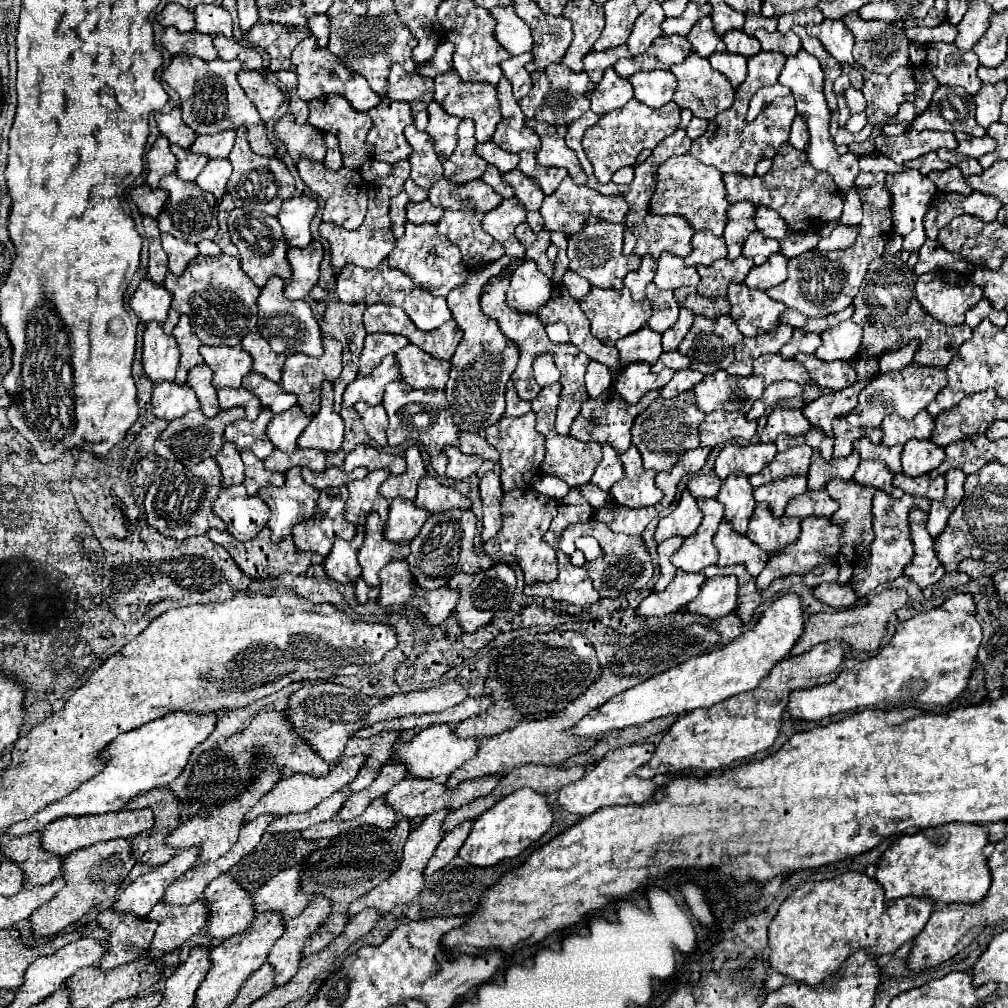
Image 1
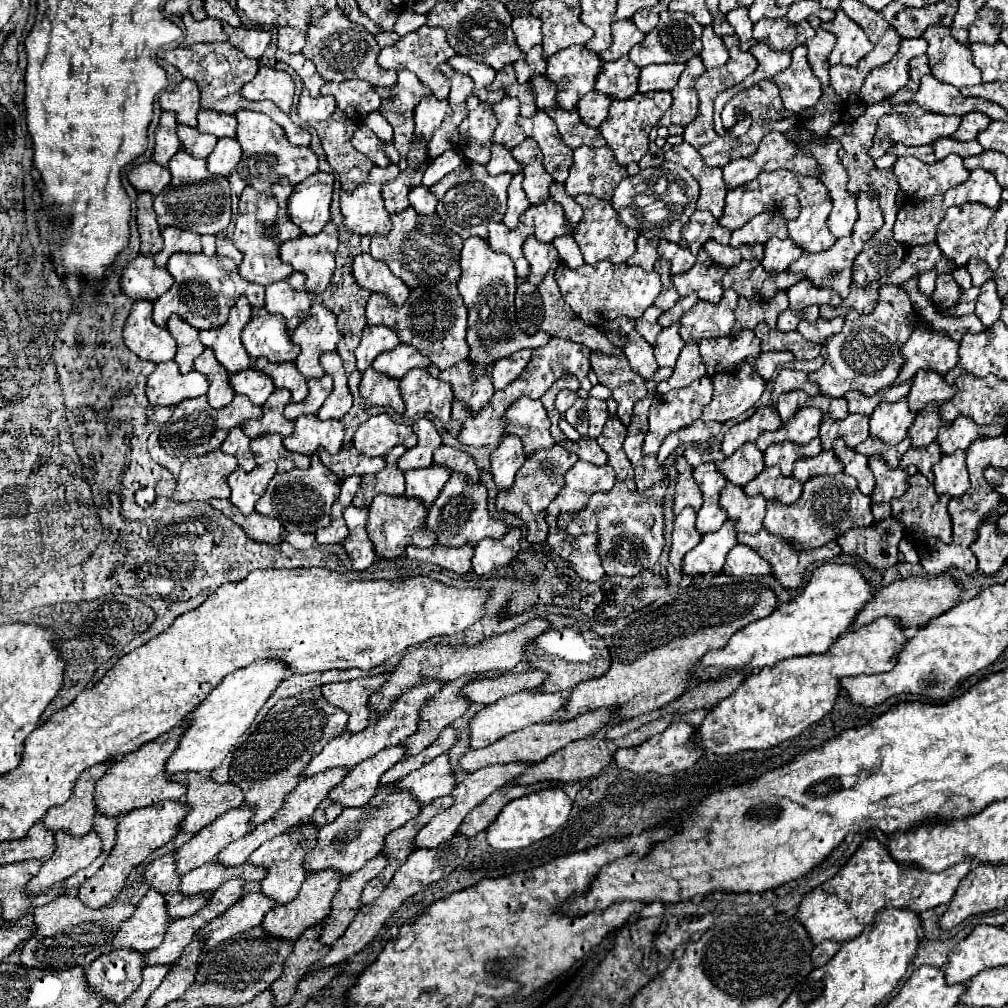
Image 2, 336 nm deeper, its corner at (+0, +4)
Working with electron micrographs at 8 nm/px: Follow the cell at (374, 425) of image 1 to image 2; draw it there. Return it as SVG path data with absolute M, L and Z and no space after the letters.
M368 368L362 374L360 394L370 404L376 404L376 406L382 406L382 408L390 408L396 414L404 412L402 396L398 392L398 380L390 380L388 376L382 376L380 372L372 372L372 368Z

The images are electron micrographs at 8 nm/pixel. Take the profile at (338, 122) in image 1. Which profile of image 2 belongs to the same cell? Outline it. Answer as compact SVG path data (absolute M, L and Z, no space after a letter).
M348 80L348 82L326 82L320 88L322 96L334 96L336 108L344 112L346 118L352 122L364 122L366 116L376 112L380 108L380 96L378 92L360 80Z

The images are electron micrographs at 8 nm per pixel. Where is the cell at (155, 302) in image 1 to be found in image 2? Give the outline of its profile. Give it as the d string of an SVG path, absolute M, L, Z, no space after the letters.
M138 256L130 260L120 278L122 290L134 300L158 300L170 286L174 278L166 268L156 268L152 256Z

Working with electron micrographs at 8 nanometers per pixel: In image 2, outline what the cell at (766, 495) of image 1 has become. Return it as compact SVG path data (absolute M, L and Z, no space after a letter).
M814 438L806 446L798 444L774 444L774 448L768 448L764 452L764 464L766 466L778 466L782 470L782 476L792 476L792 466L800 458L814 458L822 452L820 438Z

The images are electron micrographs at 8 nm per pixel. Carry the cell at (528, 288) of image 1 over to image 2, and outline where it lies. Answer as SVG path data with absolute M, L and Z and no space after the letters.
M530 236L524 244L524 256L530 262L530 284L540 284L550 268L560 264L560 256L552 244L542 244L534 236Z

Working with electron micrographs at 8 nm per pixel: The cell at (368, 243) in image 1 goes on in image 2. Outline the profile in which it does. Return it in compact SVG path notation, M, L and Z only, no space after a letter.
M390 164L386 168L372 168L370 180L356 188L354 192L340 194L340 210L344 216L344 226L352 234L360 236L388 236L390 234L390 216L382 204L380 188L386 180L396 178L400 168Z

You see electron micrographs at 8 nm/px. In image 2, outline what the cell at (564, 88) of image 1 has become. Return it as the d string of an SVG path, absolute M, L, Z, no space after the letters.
M584 46L564 48L548 58L546 78L556 84L556 106L574 110L578 100L594 90L598 68L604 62Z

